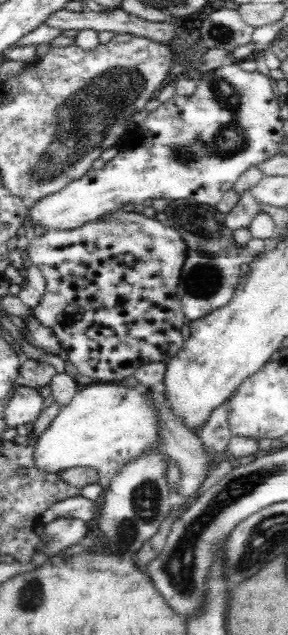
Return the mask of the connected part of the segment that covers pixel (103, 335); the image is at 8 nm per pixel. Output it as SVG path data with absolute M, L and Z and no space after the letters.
M120 208L118 212L111 213L97 219L94 223L84 224L74 230L46 230L44 234L35 236L29 241L26 248L28 251L28 262L36 265L44 275L46 288L40 298L40 302L31 310L33 317L42 326L47 326L59 340L62 349L66 350L68 360L76 366L80 374L90 376L94 383L114 383L119 384L124 378L133 376L134 372L142 365L149 362L164 362L166 365L171 358L176 356L181 346L184 346L184 336L182 336L182 326L187 322L183 308L178 299L177 286L181 278L181 268L187 257L187 244L185 240L165 222L159 222L155 218L147 218L144 214L137 214L134 211L126 213Z

